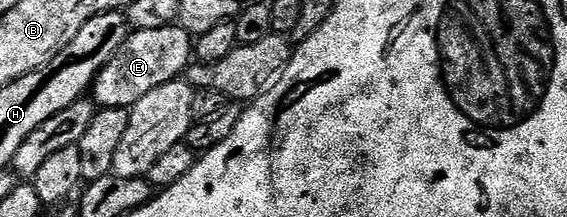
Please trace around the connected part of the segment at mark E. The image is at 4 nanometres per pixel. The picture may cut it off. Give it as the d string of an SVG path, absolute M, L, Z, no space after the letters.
M180 25L163 29L133 31L125 39L124 45L115 53L115 57L98 73L91 88L91 98L98 108L133 108L139 97L147 97L151 89L167 85L173 79L182 78L191 66L195 55L195 39Z

